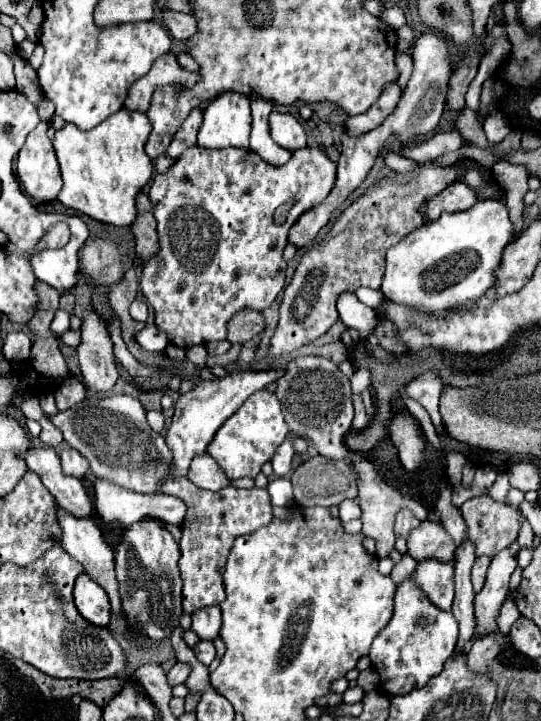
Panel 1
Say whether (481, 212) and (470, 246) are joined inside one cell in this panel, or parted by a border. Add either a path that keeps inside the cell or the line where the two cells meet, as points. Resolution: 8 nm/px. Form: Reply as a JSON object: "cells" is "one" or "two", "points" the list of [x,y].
{"cells":"one","points":[[474,229]]}

